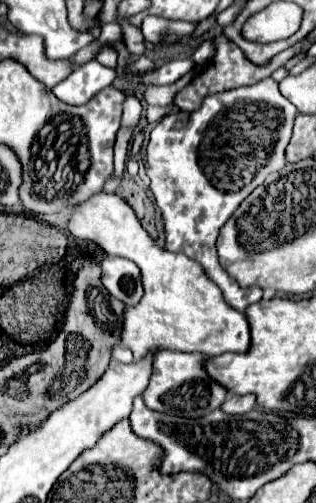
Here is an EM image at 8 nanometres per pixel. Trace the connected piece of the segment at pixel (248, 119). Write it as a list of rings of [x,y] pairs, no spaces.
[[[273,78],[261,80],[251,86],[233,88],[227,92],[211,94],[203,100],[201,108],[195,112],[181,112],[167,114],[155,128],[151,130],[151,138],[145,150],[145,168],[147,176],[151,178],[151,192],[155,194],[155,202],[161,208],[163,228],[165,228],[165,250],[169,252],[183,252],[191,260],[199,262],[205,274],[221,288],[225,302],[243,312],[249,304],[259,302],[263,296],[261,288],[241,288],[227,272],[221,268],[217,260],[215,240],[219,236],[221,226],[229,220],[235,208],[243,202],[245,196],[251,194],[253,188],[265,182],[269,172],[277,172],[285,166],[285,148],[291,138],[293,122],[297,116],[297,108],[285,100],[279,92],[279,86]]]

